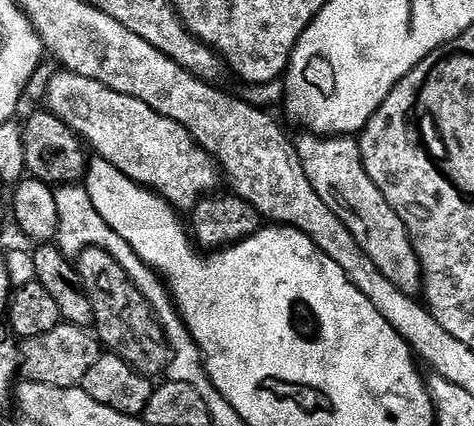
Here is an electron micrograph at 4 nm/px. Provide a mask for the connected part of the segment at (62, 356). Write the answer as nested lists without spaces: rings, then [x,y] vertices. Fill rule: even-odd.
[[[62,324],[42,336],[23,339],[18,350],[19,373],[25,382],[50,384],[54,388],[80,386],[86,372],[90,372],[94,360],[98,360],[101,353],[102,343],[91,329]]]

